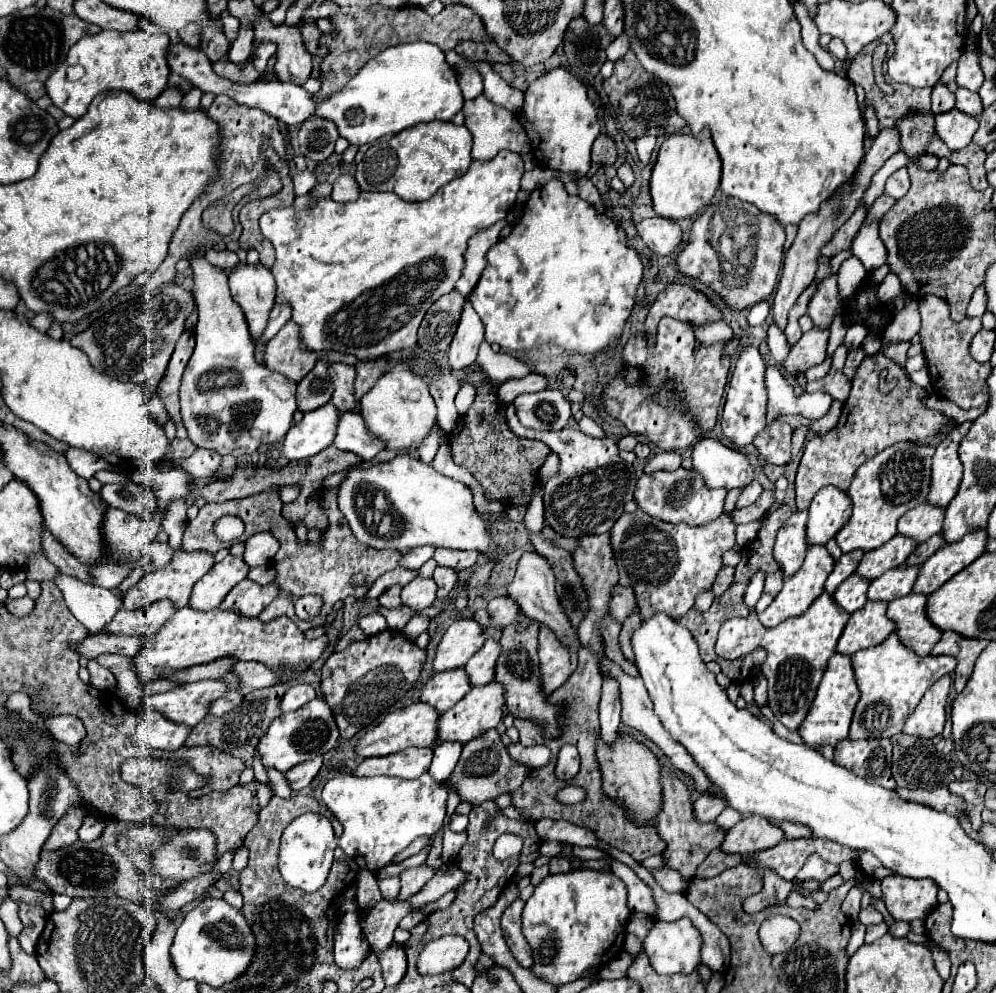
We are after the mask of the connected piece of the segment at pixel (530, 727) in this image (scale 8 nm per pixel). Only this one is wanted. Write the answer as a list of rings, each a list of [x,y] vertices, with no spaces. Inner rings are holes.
[[[515,720],[515,728],[519,730],[523,746],[541,744],[541,728],[537,728],[537,724],[533,724],[529,720]]]

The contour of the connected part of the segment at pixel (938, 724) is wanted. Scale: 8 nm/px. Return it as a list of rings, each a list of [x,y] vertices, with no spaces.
[[[945,674],[925,692],[925,696],[917,704],[915,712],[905,722],[905,728],[903,728],[905,734],[933,738],[943,732],[945,706],[947,706],[947,696],[949,696],[951,684],[953,684],[953,678],[949,674]]]

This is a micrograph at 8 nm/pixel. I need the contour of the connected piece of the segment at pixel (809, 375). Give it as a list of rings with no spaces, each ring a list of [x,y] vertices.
[[[827,357],[823,363],[818,364],[817,366],[813,366],[813,368],[810,368],[805,374],[805,378],[807,379],[808,382],[813,381],[813,380],[818,380],[823,377],[825,377],[831,367],[831,358],[832,357]]]

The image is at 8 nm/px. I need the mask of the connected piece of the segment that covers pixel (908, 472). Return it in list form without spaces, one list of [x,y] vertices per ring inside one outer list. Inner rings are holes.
[[[899,442],[893,444],[891,448],[885,448],[883,452],[879,452],[875,458],[867,460],[853,478],[853,484],[849,488],[849,496],[853,500],[853,530],[839,530],[835,539],[839,548],[843,552],[851,552],[851,550],[875,550],[881,544],[885,544],[887,540],[891,540],[897,534],[897,520],[911,508],[915,508],[917,504],[923,504],[929,496],[929,484],[931,484],[931,458],[933,458],[935,446],[921,446],[921,444],[913,444],[913,442]]]

